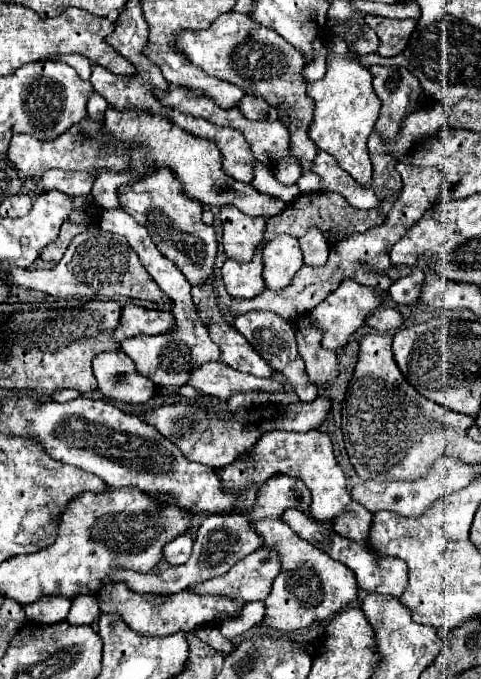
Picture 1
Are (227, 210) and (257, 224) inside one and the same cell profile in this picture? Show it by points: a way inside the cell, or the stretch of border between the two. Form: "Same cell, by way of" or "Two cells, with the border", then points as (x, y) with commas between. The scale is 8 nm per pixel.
Same cell, by way of (250, 225), (255, 230)

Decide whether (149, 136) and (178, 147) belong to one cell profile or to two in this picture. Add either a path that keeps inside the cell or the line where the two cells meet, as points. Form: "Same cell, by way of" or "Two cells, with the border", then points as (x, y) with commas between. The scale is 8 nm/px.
Same cell, by way of (164, 147)

